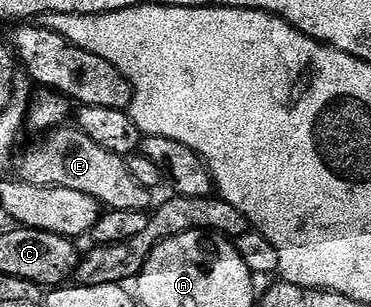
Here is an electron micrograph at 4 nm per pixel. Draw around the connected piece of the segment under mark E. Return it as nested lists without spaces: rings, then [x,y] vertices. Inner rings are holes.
[[[60,126],[54,129],[40,139],[43,141],[36,148],[29,149],[20,160],[18,157],[18,179],[33,186],[81,190],[81,194],[89,194],[89,198],[107,210],[147,212],[152,207],[151,192],[131,173],[128,161],[102,144],[93,142],[93,138],[89,138],[78,127],[71,127]]]

